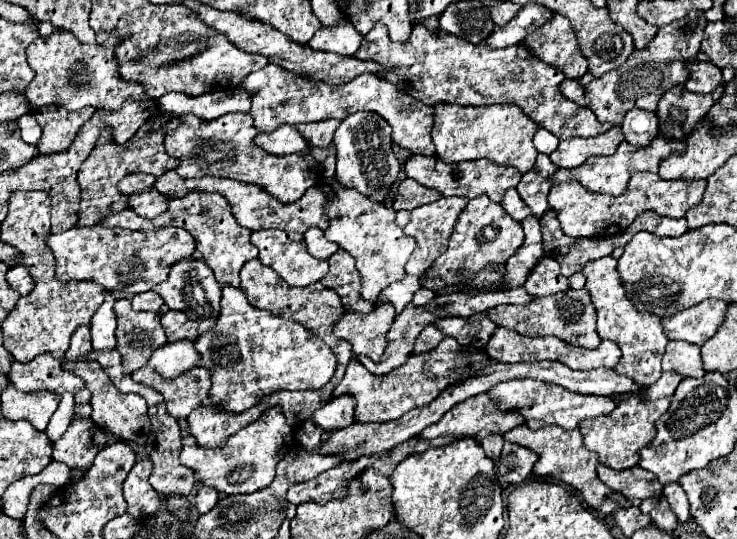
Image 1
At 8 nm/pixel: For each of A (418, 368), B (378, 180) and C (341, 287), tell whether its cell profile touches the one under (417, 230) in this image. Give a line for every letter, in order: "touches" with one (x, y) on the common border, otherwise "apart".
A: apart
B: apart
C: apart

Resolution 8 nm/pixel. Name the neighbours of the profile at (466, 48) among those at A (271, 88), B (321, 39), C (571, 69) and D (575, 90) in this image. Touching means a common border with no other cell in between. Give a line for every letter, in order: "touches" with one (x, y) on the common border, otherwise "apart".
A: touches (408, 92)
B: touches (359, 47)
C: touches (543, 60)
D: touches (567, 97)

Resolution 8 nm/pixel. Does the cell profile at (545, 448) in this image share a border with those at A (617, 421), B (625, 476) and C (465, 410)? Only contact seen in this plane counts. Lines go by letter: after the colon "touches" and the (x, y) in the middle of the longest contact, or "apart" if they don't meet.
A: touches (587, 446)
B: touches (603, 481)
C: touches (513, 427)

